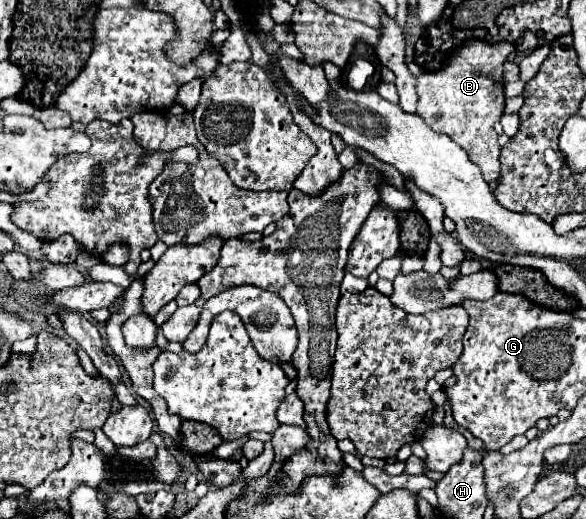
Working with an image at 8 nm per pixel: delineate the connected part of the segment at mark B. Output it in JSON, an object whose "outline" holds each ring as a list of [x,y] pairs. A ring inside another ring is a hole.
{"outline":[[[469,39],[447,55],[447,63],[441,69],[423,71],[417,77],[417,113],[433,131],[451,135],[451,139],[471,155],[471,161],[481,167],[487,181],[497,181],[501,173],[501,147],[493,125],[501,119],[505,107],[503,63],[511,51],[515,51],[515,47],[509,41],[487,43],[485,39]]]}

